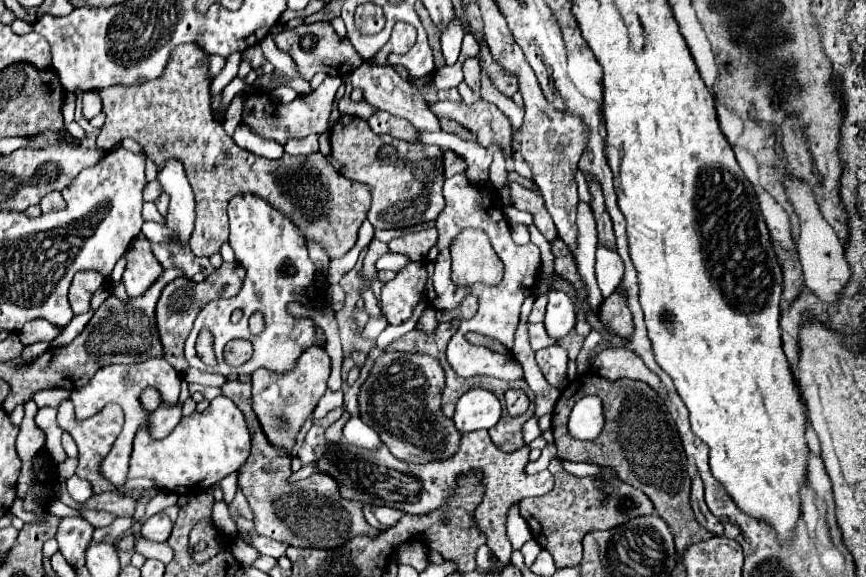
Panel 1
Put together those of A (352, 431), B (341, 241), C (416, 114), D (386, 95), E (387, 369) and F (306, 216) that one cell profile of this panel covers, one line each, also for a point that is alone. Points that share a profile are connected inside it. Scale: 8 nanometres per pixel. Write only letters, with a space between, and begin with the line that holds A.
A
B F
C D
E

